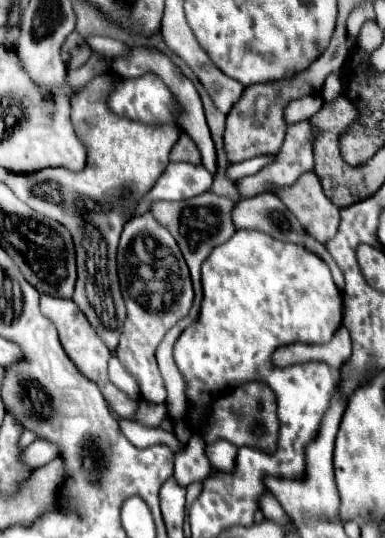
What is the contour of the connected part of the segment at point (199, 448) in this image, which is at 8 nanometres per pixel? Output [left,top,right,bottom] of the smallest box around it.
[173,433,213,485]

